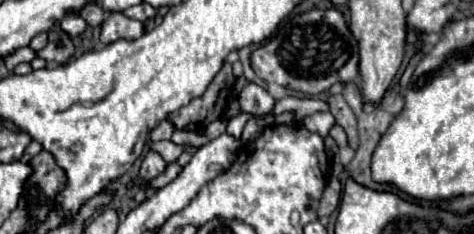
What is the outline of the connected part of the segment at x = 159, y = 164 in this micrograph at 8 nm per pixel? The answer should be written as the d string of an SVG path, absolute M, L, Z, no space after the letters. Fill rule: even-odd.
M148 151L142 165L140 165L140 177L142 179L154 179L160 173L164 173L164 169L168 167L168 163L154 151Z

